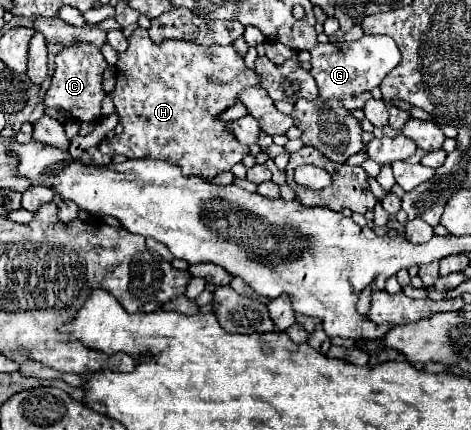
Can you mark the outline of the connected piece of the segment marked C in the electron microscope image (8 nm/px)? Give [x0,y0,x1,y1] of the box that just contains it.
[44,43,106,123]

